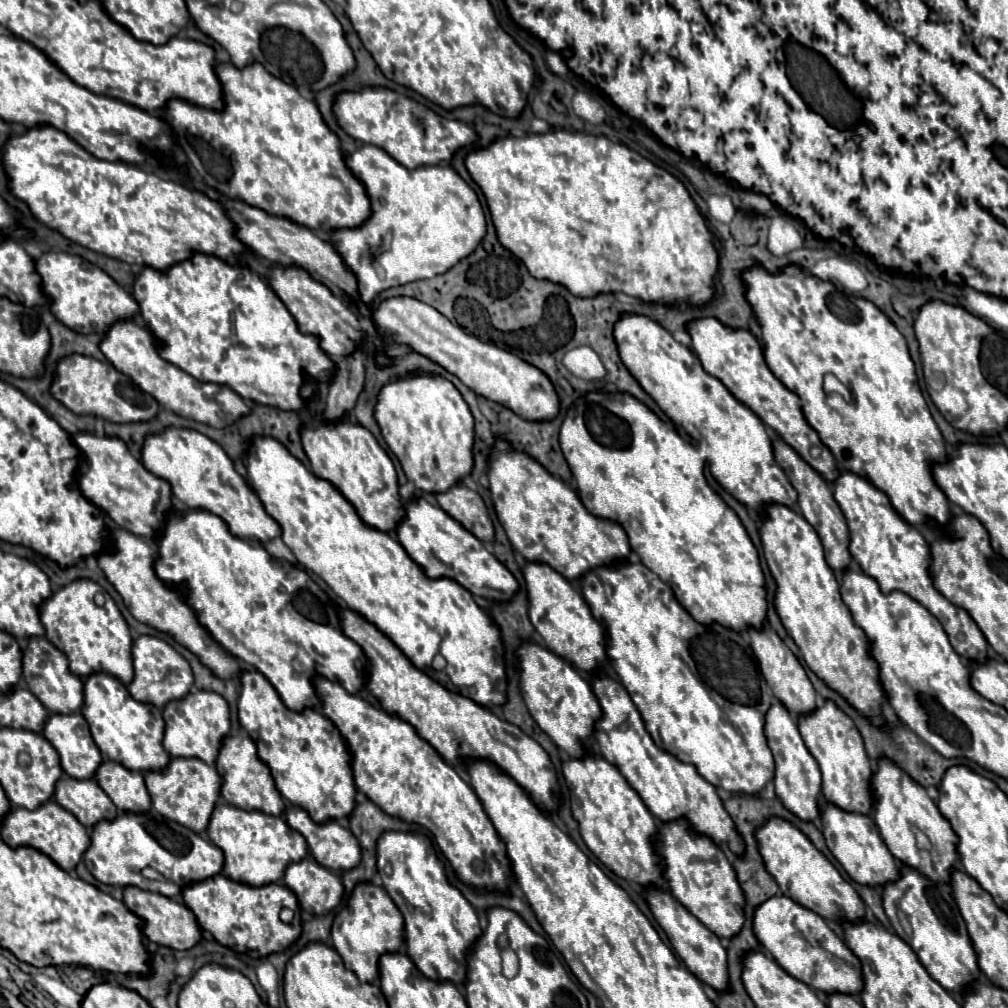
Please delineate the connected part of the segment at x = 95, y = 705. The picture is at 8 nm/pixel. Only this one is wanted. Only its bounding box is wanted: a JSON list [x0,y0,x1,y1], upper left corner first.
[82,672,170,772]

